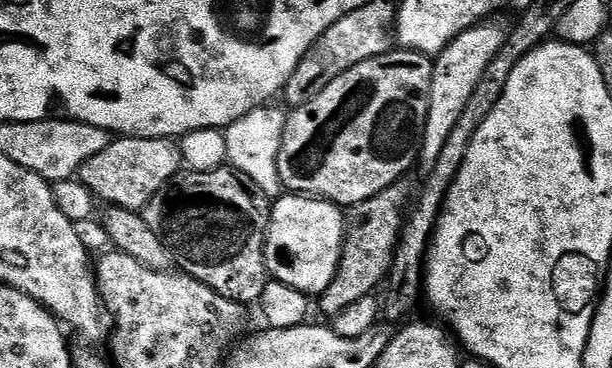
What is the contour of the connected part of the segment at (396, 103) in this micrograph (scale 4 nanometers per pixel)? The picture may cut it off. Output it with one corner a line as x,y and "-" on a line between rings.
394,49
388,55
380,55
371,61
363,61
363,65
355,65
355,69
347,69
335,81
331,81
311,101
304,103
302,107
292,108
288,113
289,120
285,123
285,132
279,137
279,147
287,147
287,175
337,175
337,204
345,209
356,208
362,199
370,199
383,189
387,189
392,183
406,178
419,159
421,149
421,134
425,131
425,122
429,112
429,94
433,84
434,60
430,56
423,55
419,51
408,49

